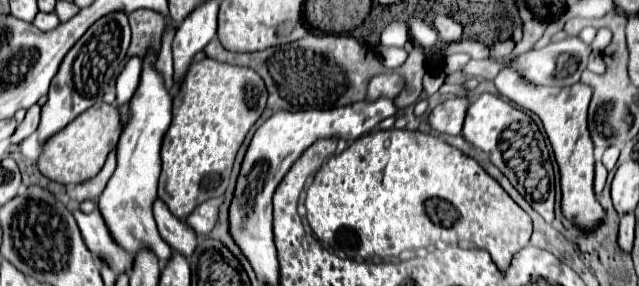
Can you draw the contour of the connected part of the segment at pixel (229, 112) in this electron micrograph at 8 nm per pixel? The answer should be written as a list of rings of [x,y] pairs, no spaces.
[[[203,59],[191,63],[179,93],[173,97],[173,121],[163,137],[161,145],[161,177],[159,177],[159,199],[163,199],[169,211],[177,219],[185,219],[199,203],[221,197],[229,185],[231,167],[235,155],[267,105],[267,89],[263,79],[249,67],[237,67],[229,63],[219,63],[215,59]]]

